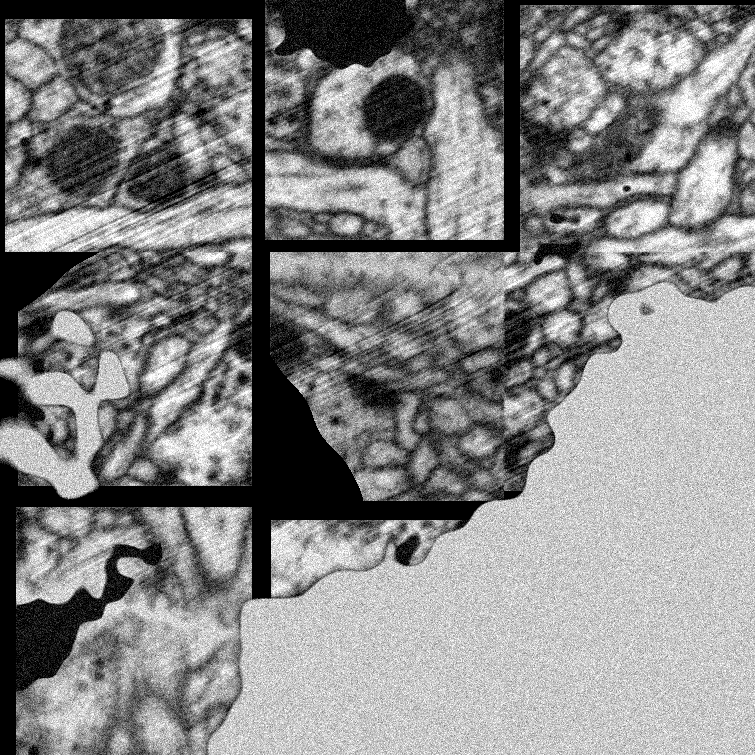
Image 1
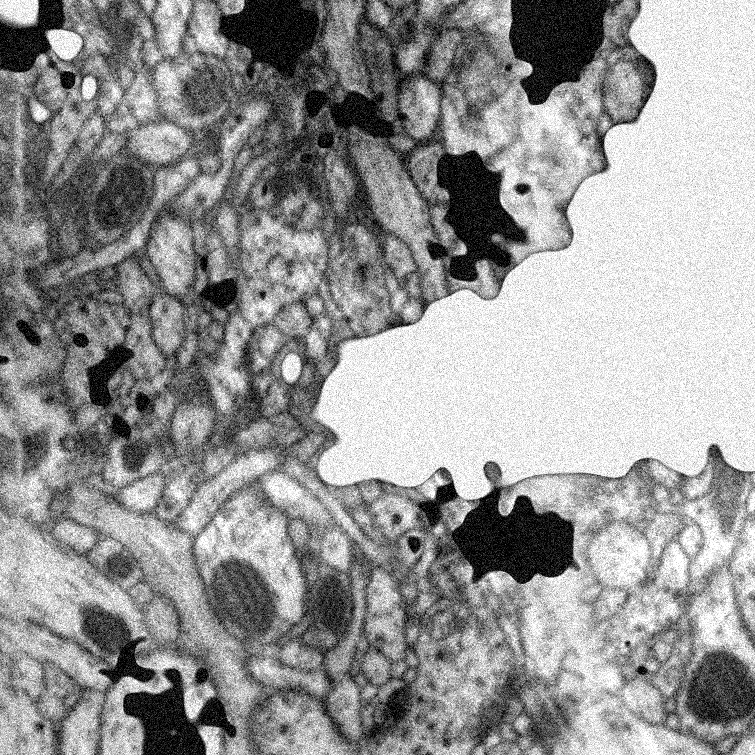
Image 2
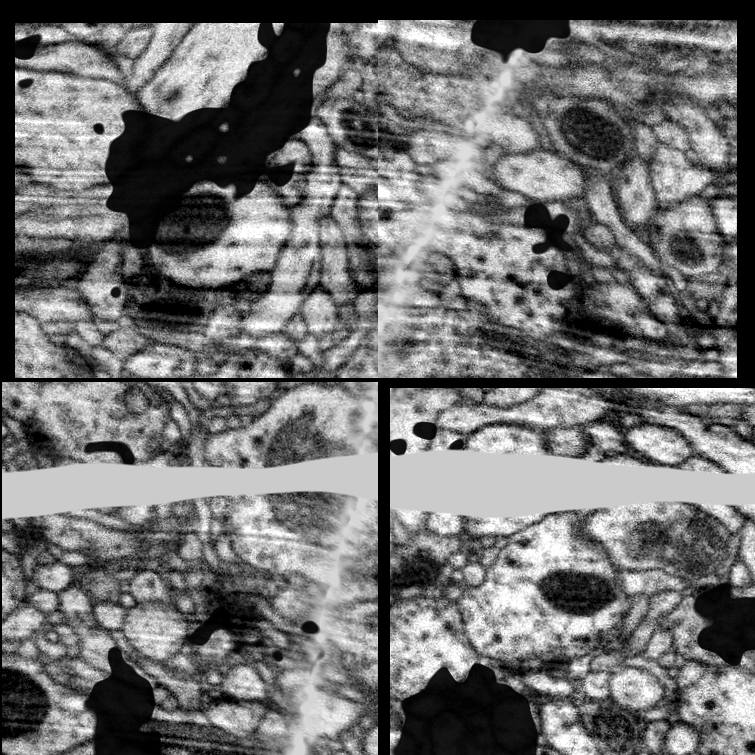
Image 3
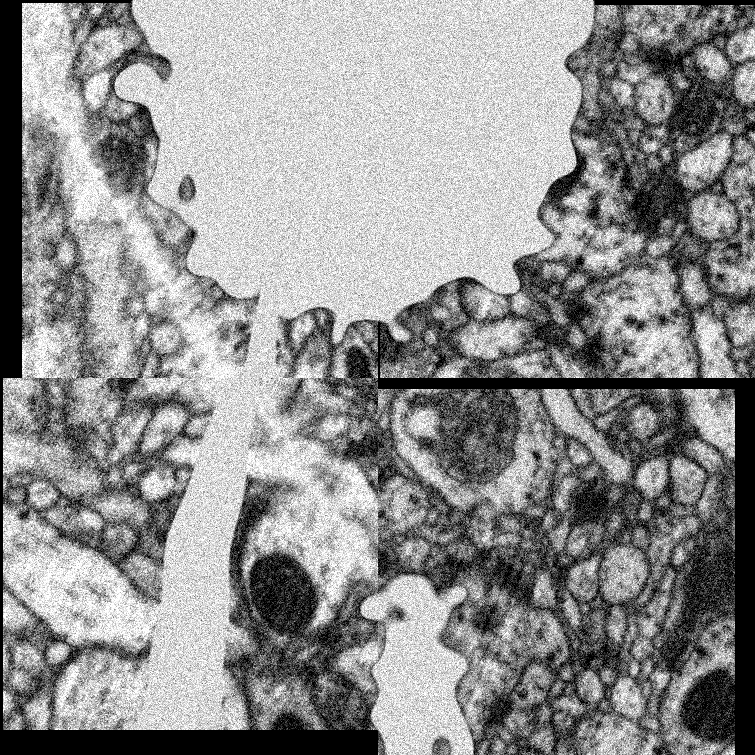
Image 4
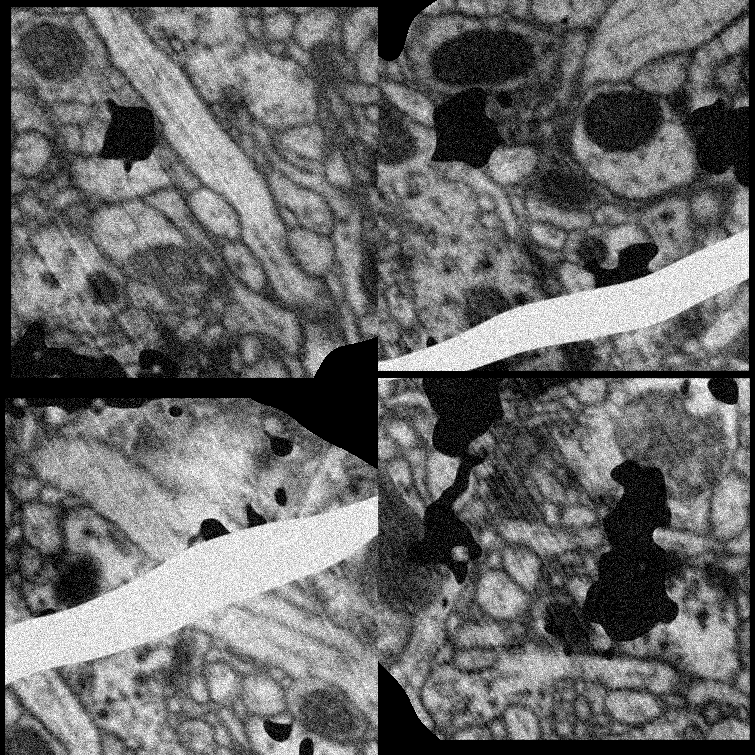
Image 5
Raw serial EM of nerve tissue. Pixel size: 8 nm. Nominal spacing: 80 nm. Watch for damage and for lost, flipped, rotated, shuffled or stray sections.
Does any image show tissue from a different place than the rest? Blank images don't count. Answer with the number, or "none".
none

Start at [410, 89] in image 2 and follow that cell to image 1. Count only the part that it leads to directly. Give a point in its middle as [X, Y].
[631, 219]

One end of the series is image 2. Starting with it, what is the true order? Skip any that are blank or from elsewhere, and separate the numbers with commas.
2, 3, 4, 5, 1

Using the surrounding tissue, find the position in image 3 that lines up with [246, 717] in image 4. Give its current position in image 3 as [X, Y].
[66, 179]

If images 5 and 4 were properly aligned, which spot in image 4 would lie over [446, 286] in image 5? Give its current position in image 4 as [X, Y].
[492, 665]

